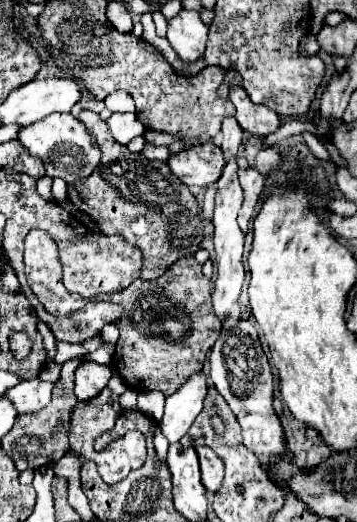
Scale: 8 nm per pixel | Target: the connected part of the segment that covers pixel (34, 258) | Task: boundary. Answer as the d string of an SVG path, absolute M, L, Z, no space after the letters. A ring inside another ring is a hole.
M33 229L27 235L27 239L25 239L25 275L27 275L29 287L37 295L39 303L51 315L59 317L59 315L76 312L82 309L88 302L88 299L84 299L79 294L70 293L65 289L65 285L61 281L61 265L59 265L57 253L55 253L55 243L41 229Z

